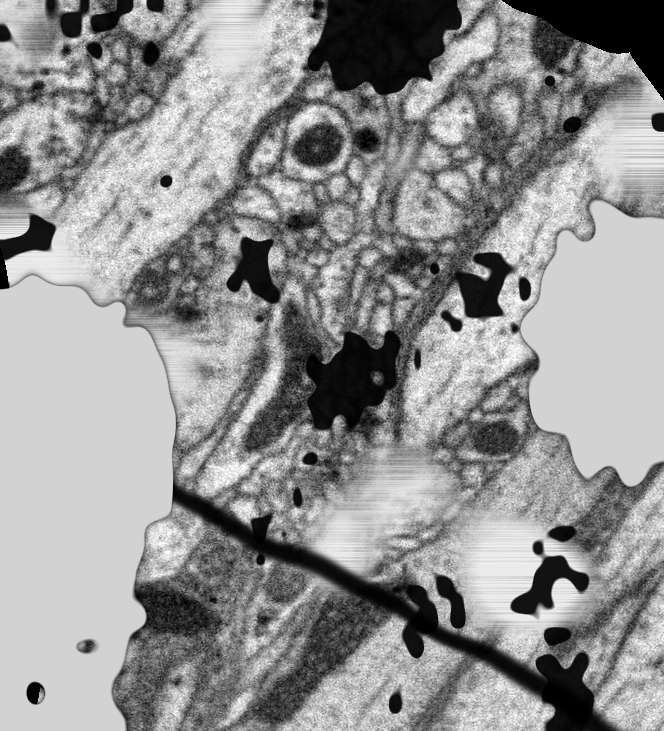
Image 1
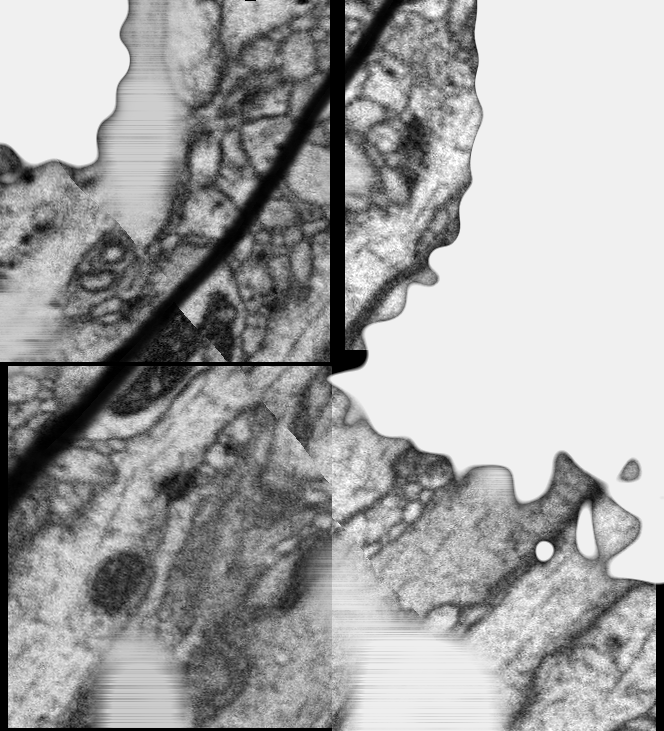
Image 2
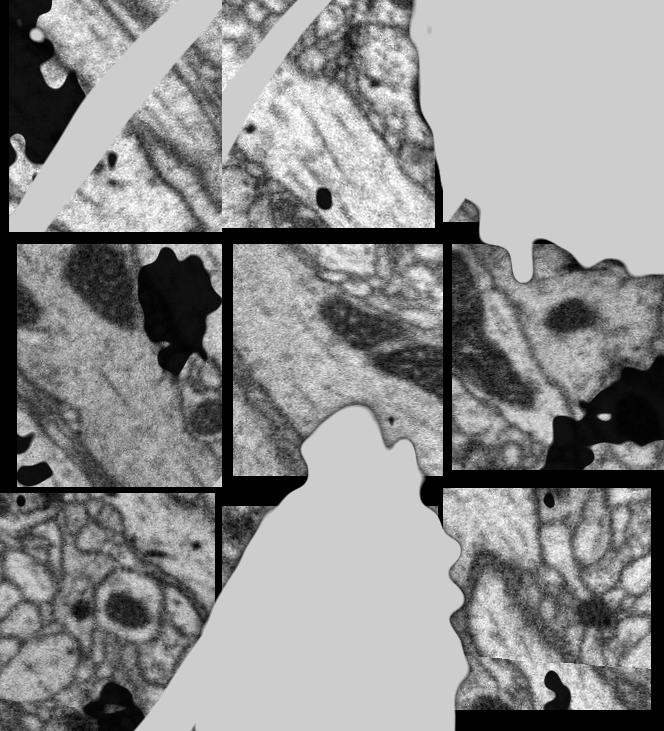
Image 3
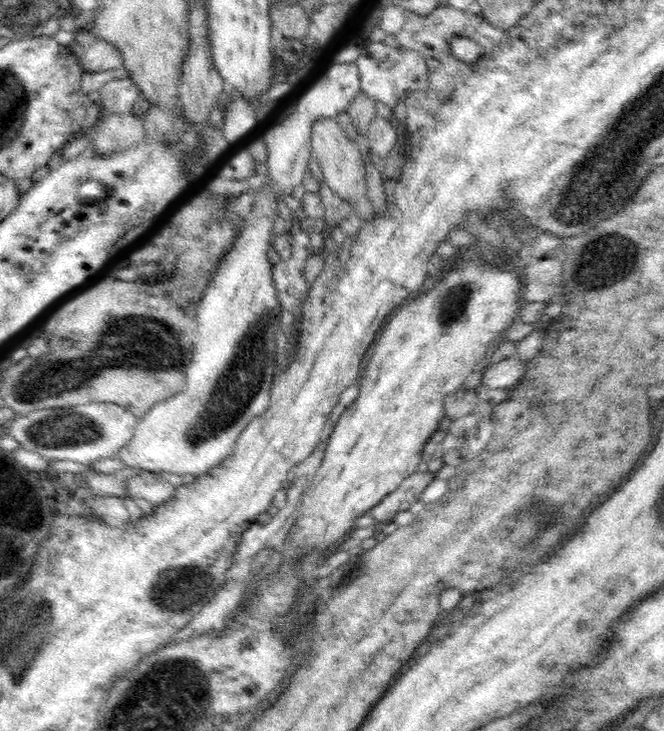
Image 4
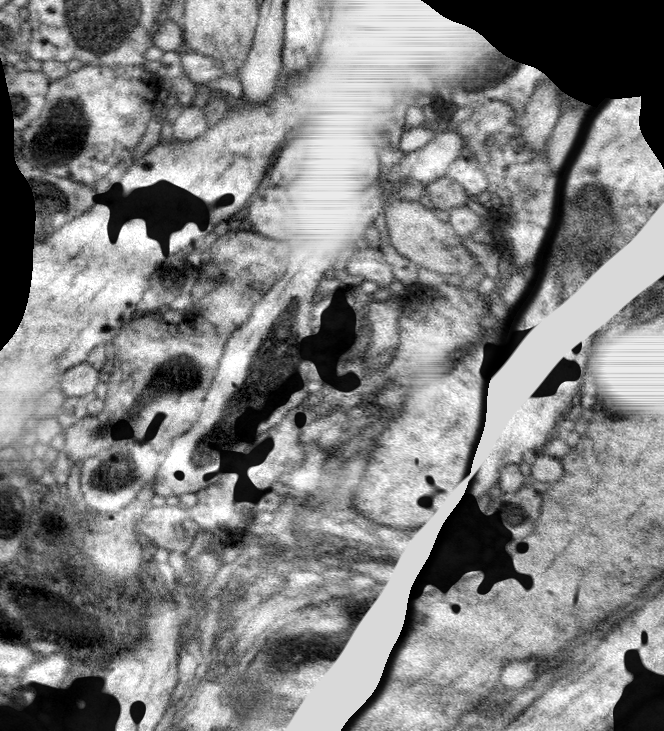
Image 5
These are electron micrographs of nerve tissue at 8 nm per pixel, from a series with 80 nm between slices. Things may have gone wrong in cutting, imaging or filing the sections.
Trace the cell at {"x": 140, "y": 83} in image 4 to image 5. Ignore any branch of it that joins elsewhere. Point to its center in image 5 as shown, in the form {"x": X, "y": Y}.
{"x": 222, "y": 16}

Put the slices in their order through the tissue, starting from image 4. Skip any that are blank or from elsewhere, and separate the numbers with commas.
4, 2, 5, 3, 1

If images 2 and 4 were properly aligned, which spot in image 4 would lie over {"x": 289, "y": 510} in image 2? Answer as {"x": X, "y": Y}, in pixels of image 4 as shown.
{"x": 331, "y": 535}

